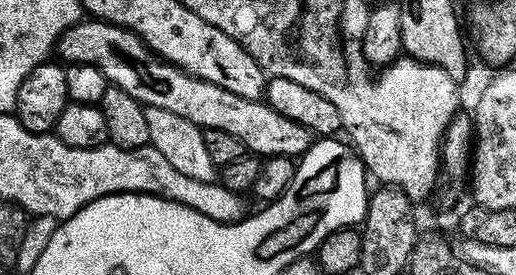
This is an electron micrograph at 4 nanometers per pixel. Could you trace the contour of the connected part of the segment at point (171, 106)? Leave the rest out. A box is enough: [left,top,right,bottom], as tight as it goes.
[57,20,312,158]

